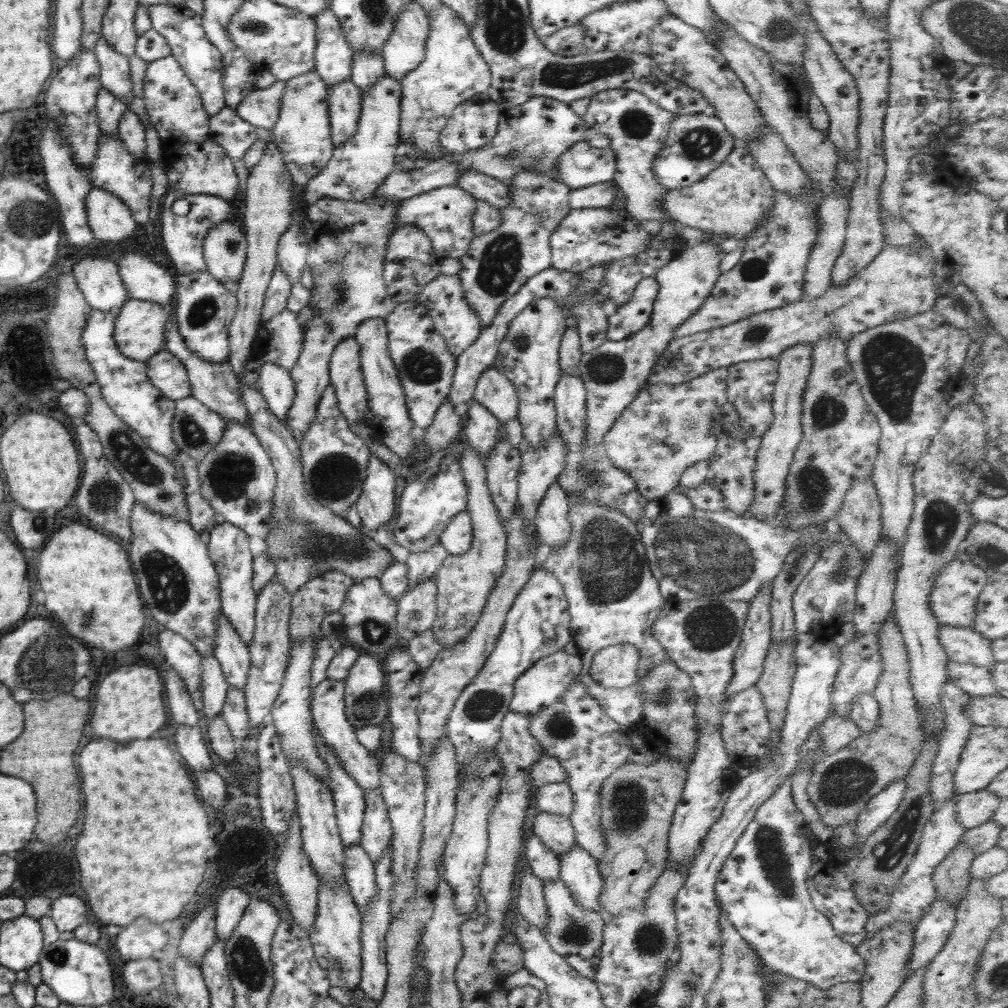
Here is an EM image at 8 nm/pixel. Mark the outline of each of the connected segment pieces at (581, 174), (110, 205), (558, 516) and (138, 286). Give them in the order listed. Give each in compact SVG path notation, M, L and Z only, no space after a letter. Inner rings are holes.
M585 140L573 144L557 164L561 182L571 189L580 189L612 180L615 154L608 148L594 148Z
M93 186L86 197L87 221L95 243L122 241L133 236L141 228L134 221L128 204L111 192Z
M558 480L544 493L533 520L539 544L542 546L554 548L570 538L572 527L568 520L569 499Z
M128 251L117 266L130 298L152 301L167 310L173 307L177 284L172 269L152 262L141 251Z

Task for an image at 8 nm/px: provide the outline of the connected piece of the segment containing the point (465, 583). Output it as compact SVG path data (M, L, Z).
M469 447L458 461L464 486L468 491L467 511L471 514L473 541L468 552L459 556L449 554L444 558L440 568L432 576L437 586L437 615L431 632L443 646L458 644L476 626L487 603L488 595L503 573L507 555L507 534L487 486L485 461L473 448Z

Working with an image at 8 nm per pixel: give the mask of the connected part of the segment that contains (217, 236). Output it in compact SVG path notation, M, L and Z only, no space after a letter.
M226 221L212 227L202 246L206 271L235 292L244 271L247 248L247 239L238 224Z

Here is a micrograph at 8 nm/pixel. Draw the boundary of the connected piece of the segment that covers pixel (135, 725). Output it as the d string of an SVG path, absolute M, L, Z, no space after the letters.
M120 666L116 672L110 672L100 684L100 702L96 692L96 704L92 710L92 730L98 736L112 740L136 740L150 738L152 732L162 728L166 722L166 710L162 702L162 680L154 668L146 666Z

